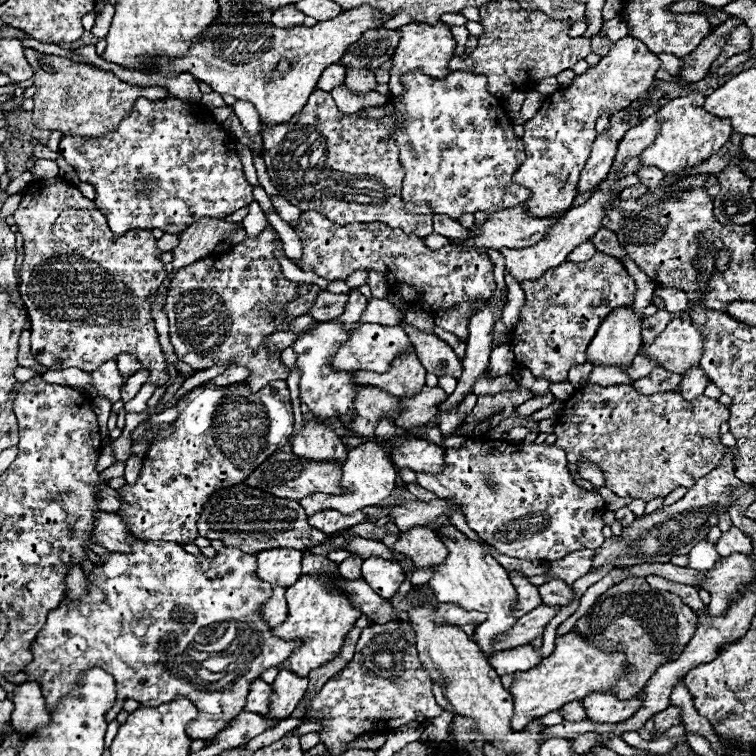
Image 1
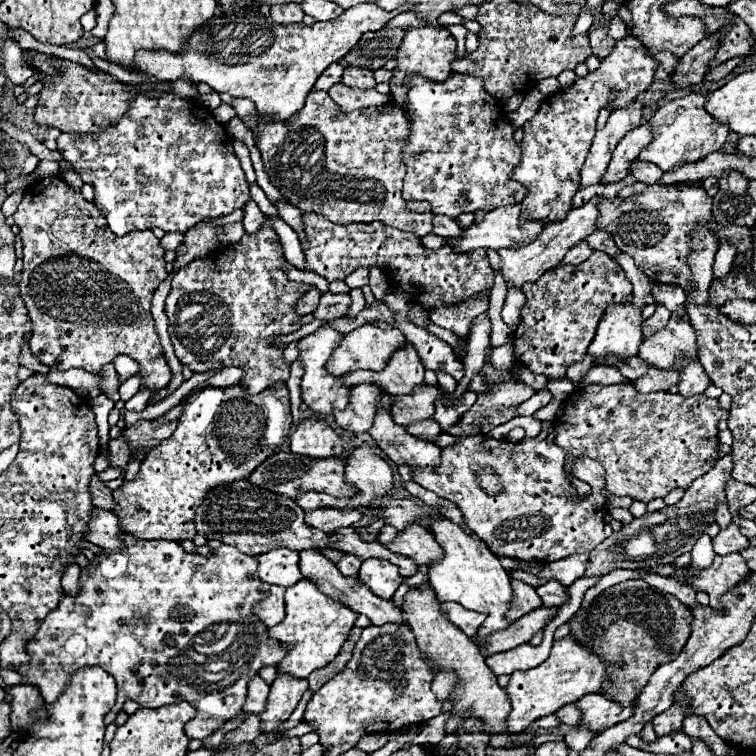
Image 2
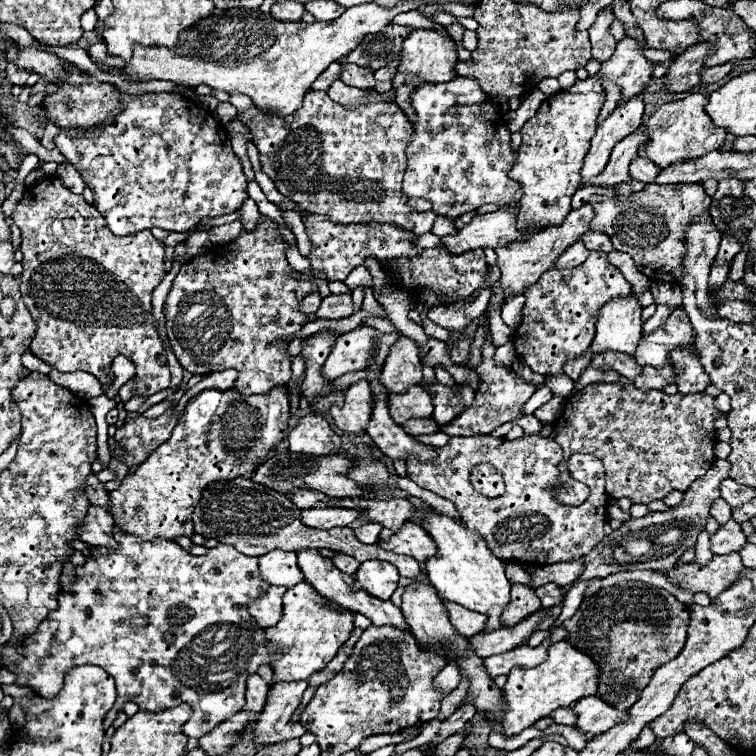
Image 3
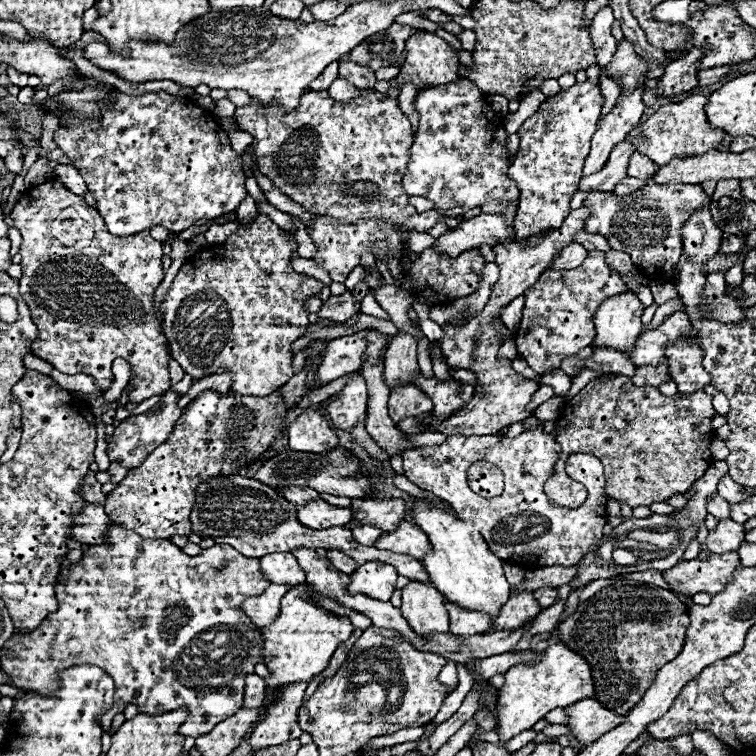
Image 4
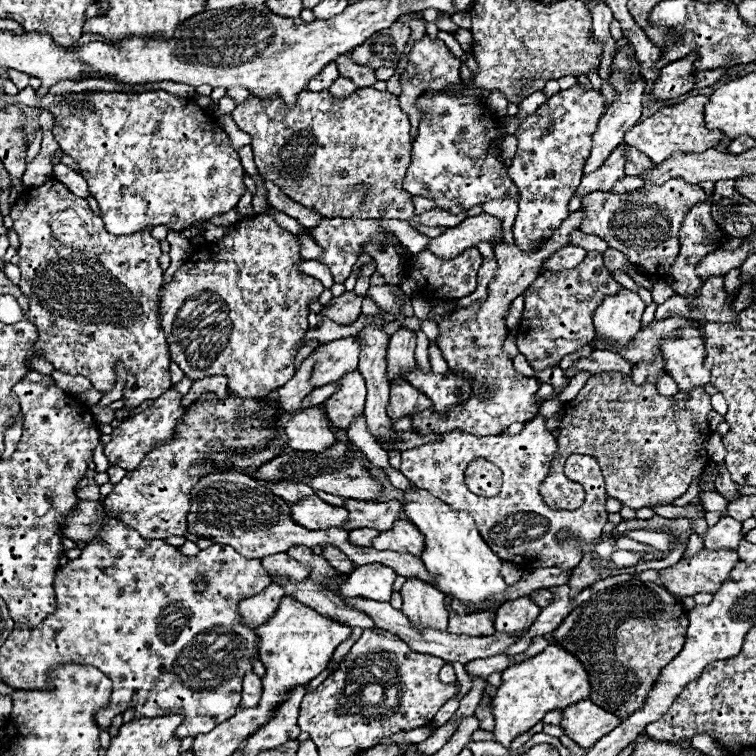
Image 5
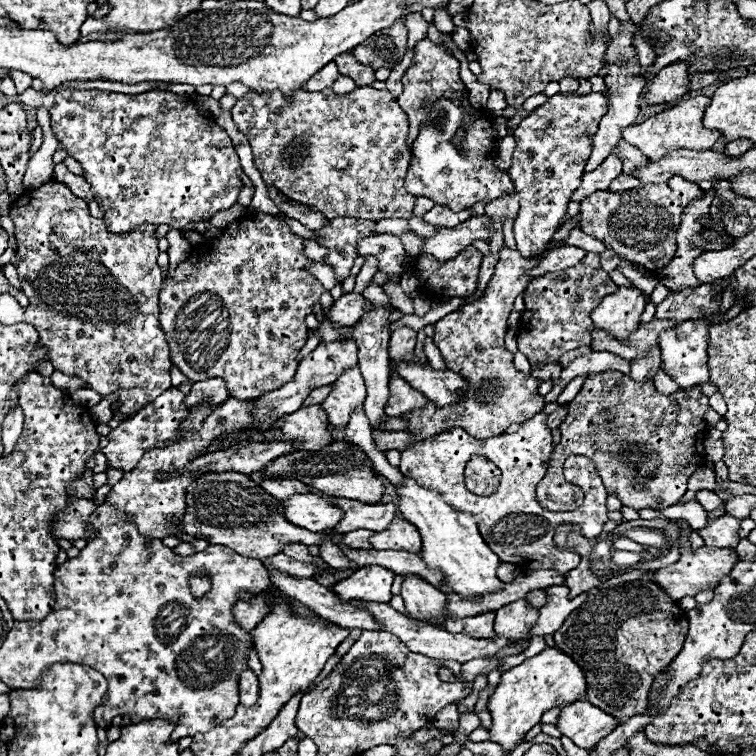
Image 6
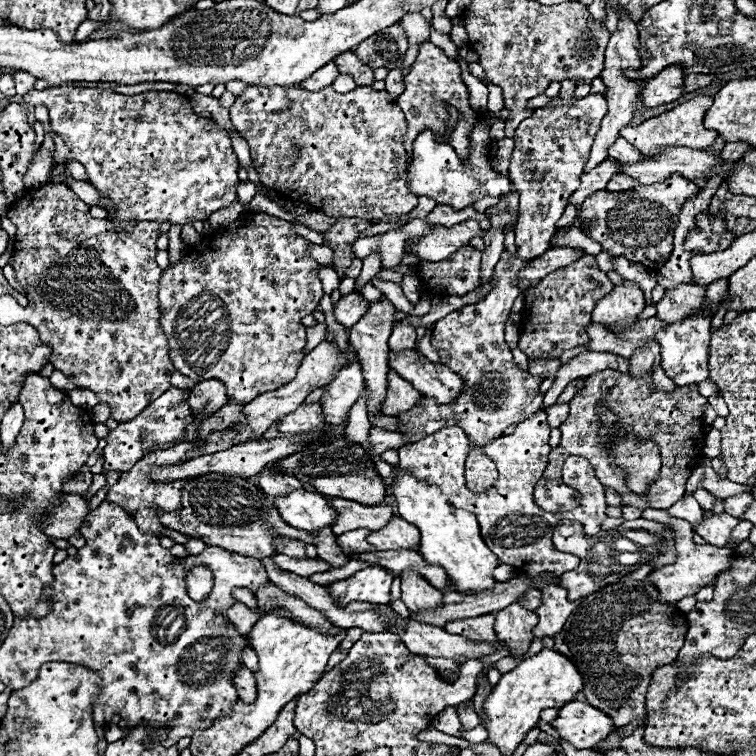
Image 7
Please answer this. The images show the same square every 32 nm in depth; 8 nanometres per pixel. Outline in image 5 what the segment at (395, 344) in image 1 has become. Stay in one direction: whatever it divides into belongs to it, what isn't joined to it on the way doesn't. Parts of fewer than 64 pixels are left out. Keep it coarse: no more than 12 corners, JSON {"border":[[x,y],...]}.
{"border":[[358,336],[322,344],[268,398],[294,412],[316,386],[358,368]]}

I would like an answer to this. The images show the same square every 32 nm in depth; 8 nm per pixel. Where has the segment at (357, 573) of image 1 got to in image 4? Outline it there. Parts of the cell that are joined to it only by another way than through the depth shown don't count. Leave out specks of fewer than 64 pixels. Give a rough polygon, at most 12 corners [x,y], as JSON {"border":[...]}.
{"border":[[328,550],[326,556],[340,572],[352,574],[358,564],[338,552]]}

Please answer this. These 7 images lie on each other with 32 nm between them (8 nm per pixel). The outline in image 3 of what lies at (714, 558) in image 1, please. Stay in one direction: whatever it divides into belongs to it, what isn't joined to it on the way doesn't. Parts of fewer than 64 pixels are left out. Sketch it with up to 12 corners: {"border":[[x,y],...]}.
{"border":[[704,530],[696,542],[698,564],[708,564],[712,560],[708,532]]}

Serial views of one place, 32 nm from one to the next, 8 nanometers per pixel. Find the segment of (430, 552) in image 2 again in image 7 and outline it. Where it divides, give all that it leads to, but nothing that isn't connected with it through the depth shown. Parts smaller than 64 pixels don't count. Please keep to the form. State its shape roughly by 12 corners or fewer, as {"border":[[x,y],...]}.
{"border":[[400,516],[366,540],[376,550],[414,550],[420,532]]}

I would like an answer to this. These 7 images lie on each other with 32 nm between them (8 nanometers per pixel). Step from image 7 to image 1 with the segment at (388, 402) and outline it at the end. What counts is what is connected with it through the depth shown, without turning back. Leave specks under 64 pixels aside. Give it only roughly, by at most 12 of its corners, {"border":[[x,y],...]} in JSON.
{"border":[[422,388],[412,398],[400,398],[398,426],[422,426],[434,418],[442,388]]}

